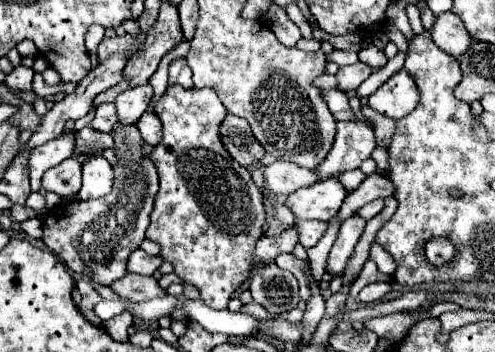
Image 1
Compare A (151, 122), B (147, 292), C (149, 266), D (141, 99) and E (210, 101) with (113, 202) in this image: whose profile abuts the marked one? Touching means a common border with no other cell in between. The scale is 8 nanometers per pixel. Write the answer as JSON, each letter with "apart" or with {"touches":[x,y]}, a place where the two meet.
{"A":{"touches":[140,134]},"B":{"touches":[119,279]},"C":{"touches":[128,259]},"D":{"touches":[127,124]},"E":{"touches":[156,194]}}

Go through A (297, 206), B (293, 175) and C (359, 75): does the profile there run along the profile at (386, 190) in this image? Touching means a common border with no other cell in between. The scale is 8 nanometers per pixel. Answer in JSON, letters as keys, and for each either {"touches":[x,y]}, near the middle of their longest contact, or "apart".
{"A":{"touches":[343,202]},"B":"apart","C":"apart"}

